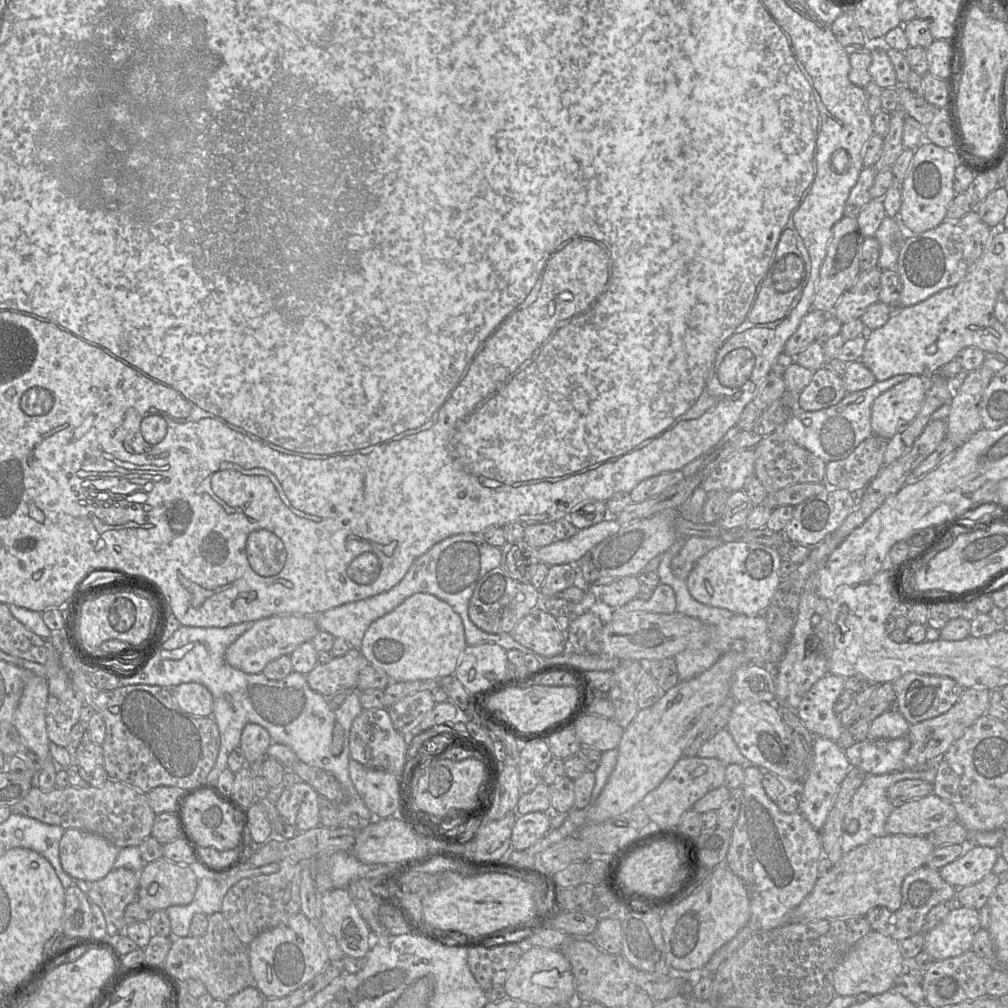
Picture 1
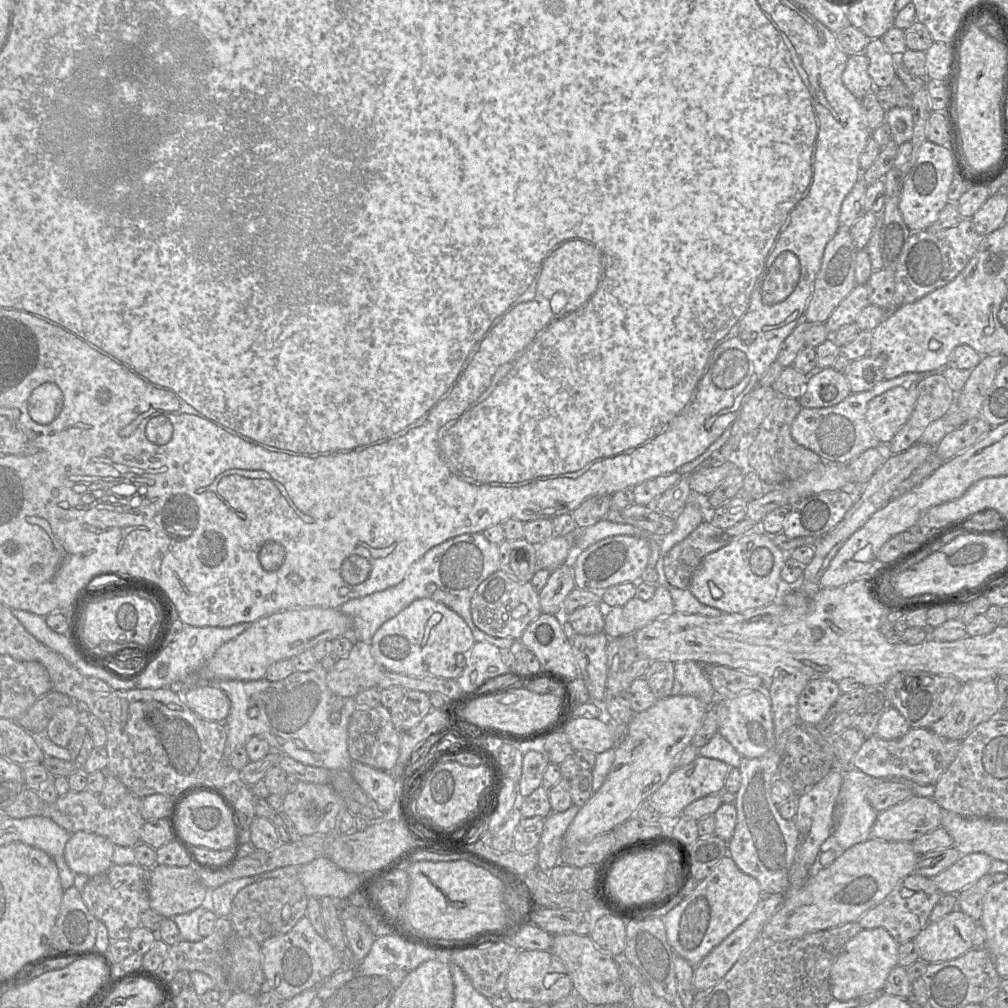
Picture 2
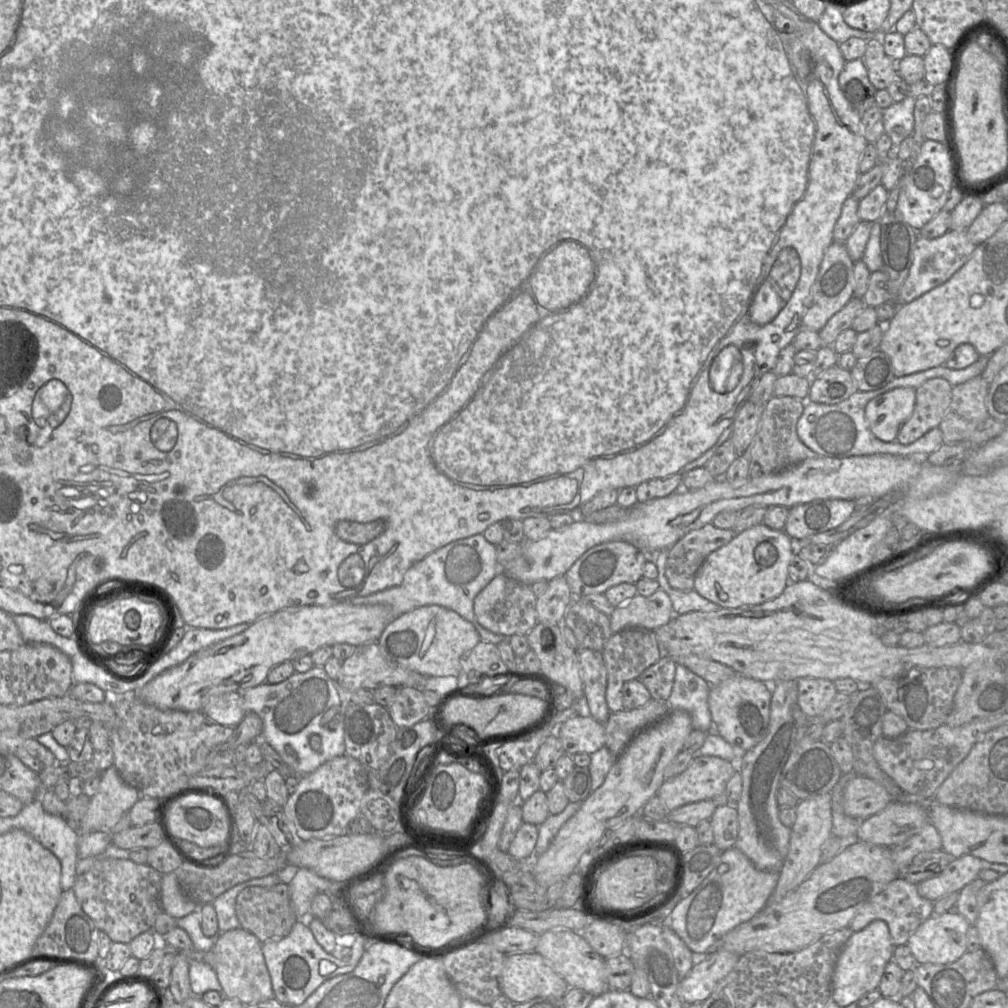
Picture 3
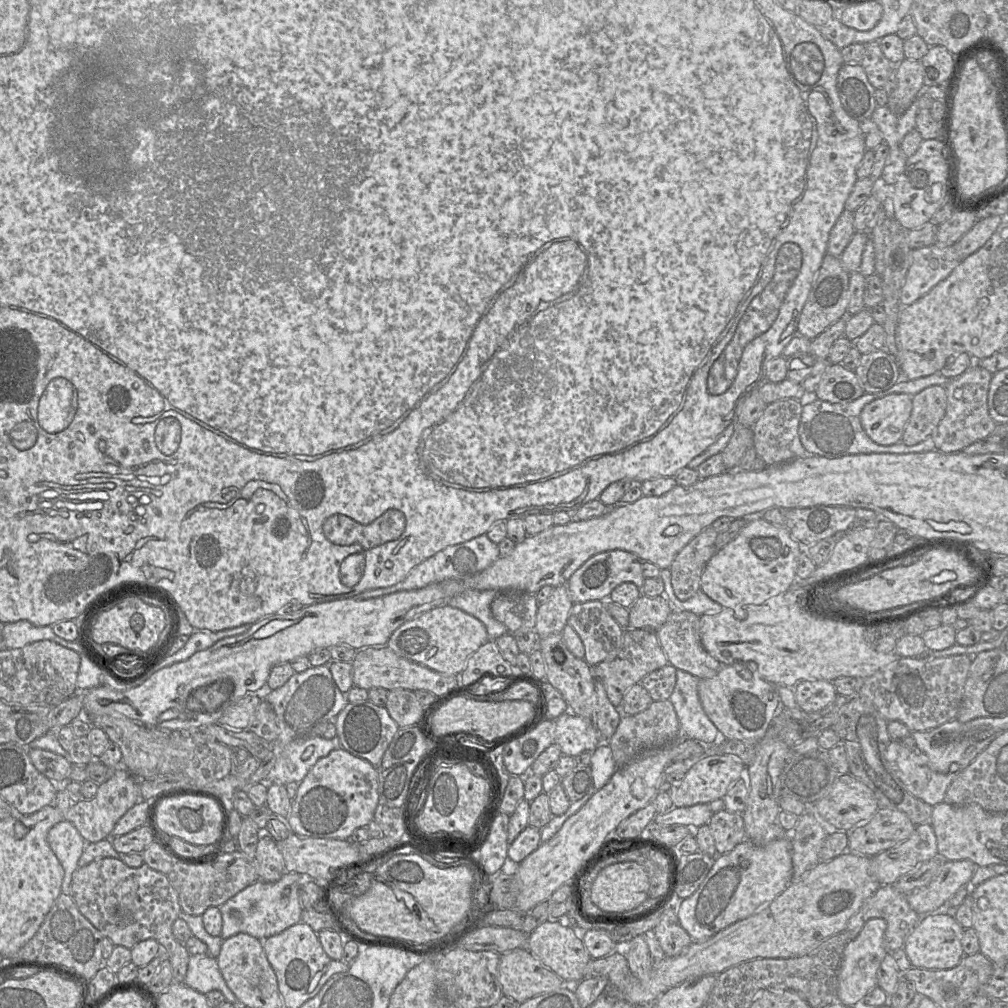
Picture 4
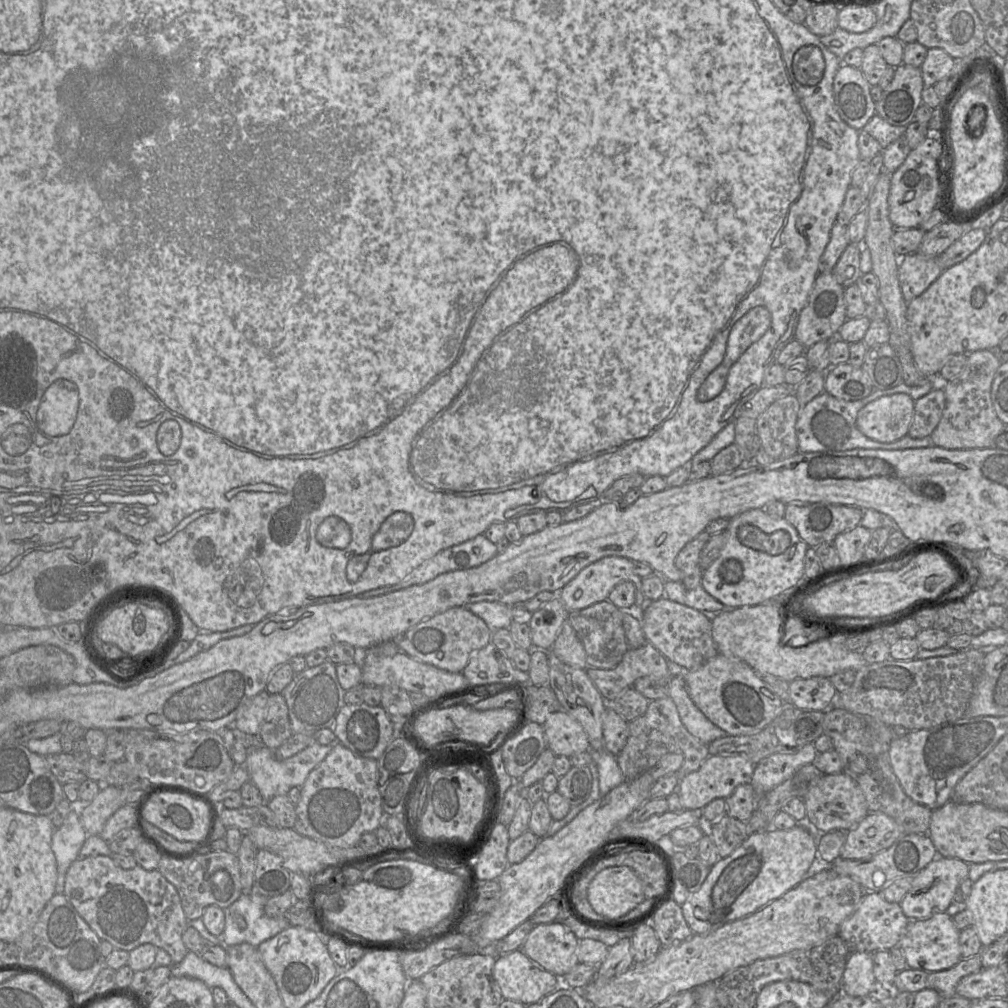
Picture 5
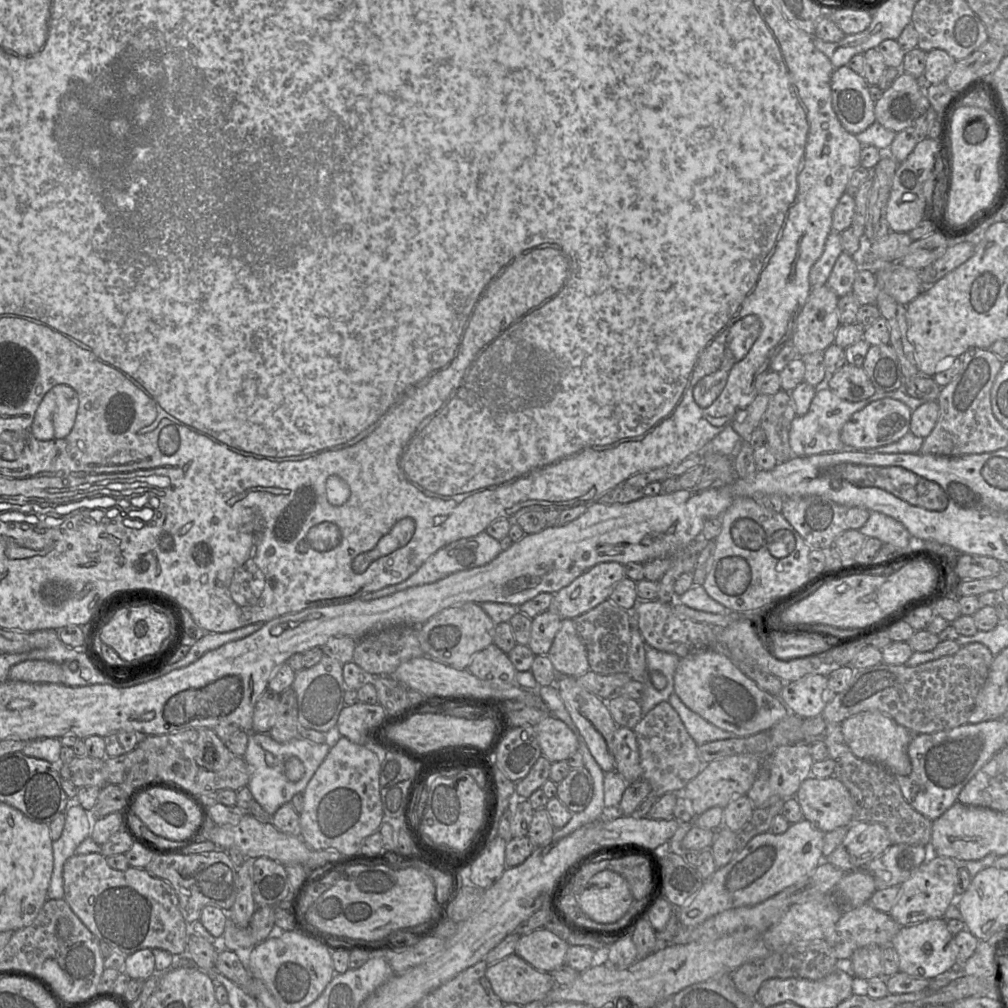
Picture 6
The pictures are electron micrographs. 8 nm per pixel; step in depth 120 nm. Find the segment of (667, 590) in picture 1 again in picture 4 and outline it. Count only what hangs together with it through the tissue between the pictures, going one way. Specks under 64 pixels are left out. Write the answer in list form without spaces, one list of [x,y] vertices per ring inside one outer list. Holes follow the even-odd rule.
[[[664,592],[657,597],[642,594],[628,609],[629,628],[653,631],[657,631],[665,623],[673,610]]]

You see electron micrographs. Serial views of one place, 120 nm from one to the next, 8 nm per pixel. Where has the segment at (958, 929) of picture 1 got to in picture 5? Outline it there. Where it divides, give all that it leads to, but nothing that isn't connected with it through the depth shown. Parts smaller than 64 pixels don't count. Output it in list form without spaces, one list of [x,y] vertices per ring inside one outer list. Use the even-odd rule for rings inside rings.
[[[945,912],[935,913],[927,919],[911,921],[898,946],[904,953],[907,967],[927,972],[947,970],[962,959],[959,945],[960,931]]]

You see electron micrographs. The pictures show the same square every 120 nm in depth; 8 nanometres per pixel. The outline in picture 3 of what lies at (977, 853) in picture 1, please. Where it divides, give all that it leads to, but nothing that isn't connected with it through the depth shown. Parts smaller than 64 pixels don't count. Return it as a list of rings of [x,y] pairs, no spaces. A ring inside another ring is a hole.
[[[963,855],[953,859],[943,872],[933,878],[919,882],[918,893],[923,898],[935,902],[939,898],[961,889],[978,878],[986,862],[972,855]]]

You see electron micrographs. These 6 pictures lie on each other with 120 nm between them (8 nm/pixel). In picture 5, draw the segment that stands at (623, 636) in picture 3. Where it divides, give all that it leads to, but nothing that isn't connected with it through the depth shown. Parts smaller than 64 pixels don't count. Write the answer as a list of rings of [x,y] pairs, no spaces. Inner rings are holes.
[[[650,643],[628,649],[613,669],[586,668],[590,679],[607,703],[613,703],[627,688],[642,677],[669,682],[667,659]]]

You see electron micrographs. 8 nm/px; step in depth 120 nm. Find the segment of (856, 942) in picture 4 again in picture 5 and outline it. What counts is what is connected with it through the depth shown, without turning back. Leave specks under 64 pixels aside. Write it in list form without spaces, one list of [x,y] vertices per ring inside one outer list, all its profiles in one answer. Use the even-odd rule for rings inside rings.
[[[850,953],[842,977],[842,993],[852,997],[867,996],[875,981],[873,953]]]

